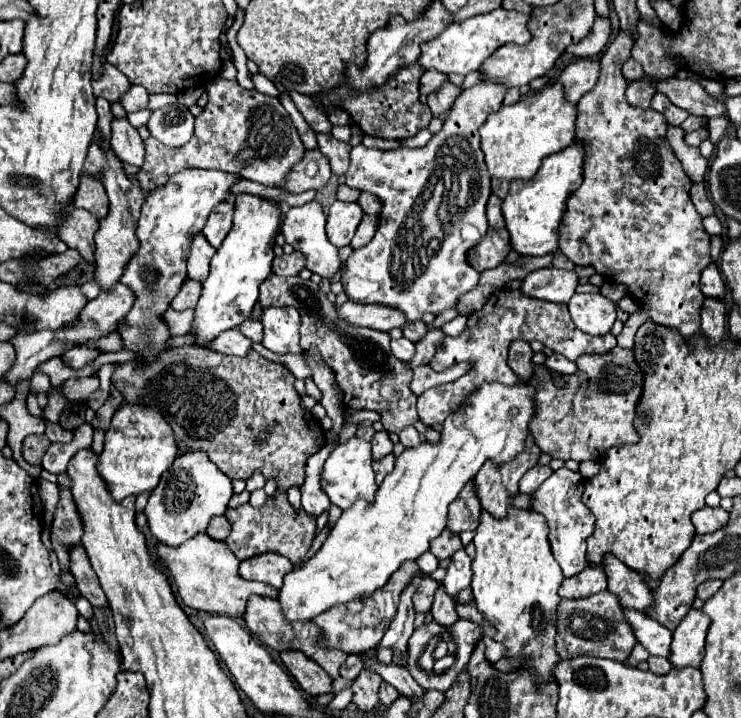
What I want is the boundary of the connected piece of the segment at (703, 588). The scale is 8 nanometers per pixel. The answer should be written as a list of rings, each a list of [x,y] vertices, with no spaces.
[[[707,580],[707,582],[703,582],[699,588],[697,588],[697,596],[705,602],[705,600],[709,600],[719,588],[721,588],[721,580]]]

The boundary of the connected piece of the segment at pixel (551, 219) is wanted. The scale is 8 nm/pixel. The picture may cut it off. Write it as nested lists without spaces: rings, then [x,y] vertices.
[[[571,144],[543,160],[533,180],[513,180],[503,200],[503,216],[511,234],[511,246],[523,256],[543,256],[559,248],[559,224],[567,210],[567,196],[583,182],[583,144]]]

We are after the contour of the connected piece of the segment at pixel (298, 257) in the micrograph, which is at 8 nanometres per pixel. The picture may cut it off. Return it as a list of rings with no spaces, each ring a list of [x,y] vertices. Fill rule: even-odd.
[[[293,252],[293,254],[283,254],[273,260],[273,274],[277,276],[295,276],[305,268],[303,254]]]

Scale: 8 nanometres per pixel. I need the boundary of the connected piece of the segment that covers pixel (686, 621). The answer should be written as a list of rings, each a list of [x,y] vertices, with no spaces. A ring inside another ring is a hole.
[[[691,610],[673,632],[669,662],[675,668],[693,666],[699,668],[703,660],[705,634],[709,628],[709,618],[701,610]]]

